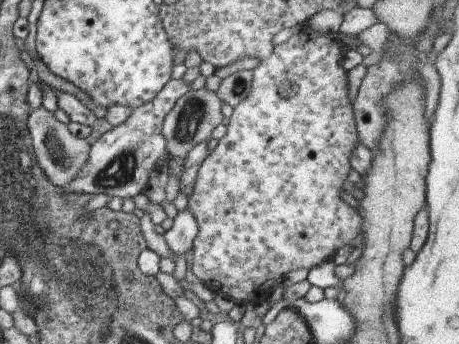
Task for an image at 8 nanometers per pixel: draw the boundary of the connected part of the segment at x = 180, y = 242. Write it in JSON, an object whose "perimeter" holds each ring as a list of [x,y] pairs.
{"perimeter":[[[190,208],[176,212],[176,215],[173,217],[172,226],[163,234],[168,250],[172,254],[176,254],[176,256],[186,254],[192,248],[196,231],[196,220],[194,220]]]}

